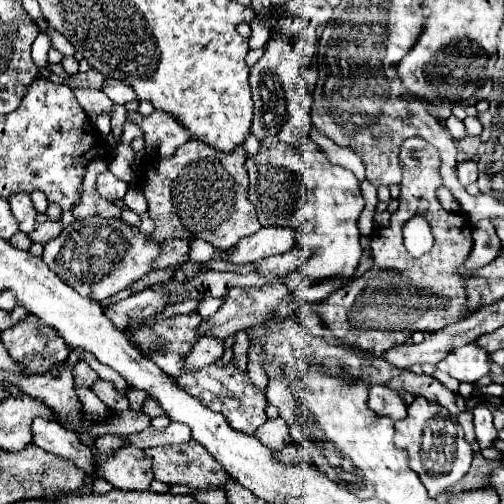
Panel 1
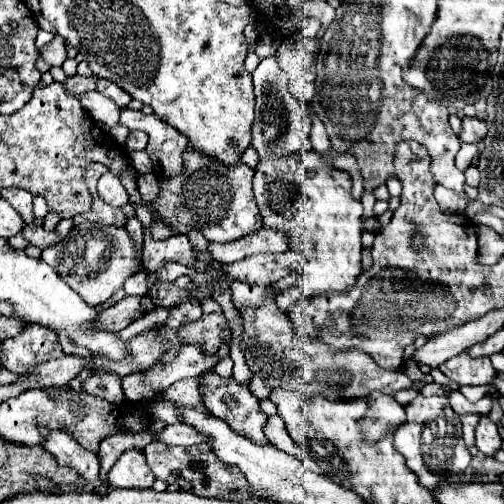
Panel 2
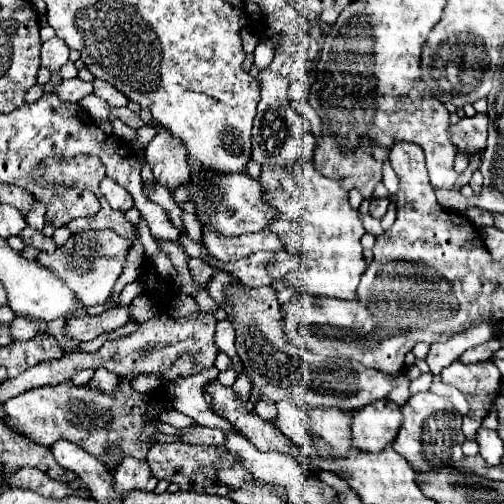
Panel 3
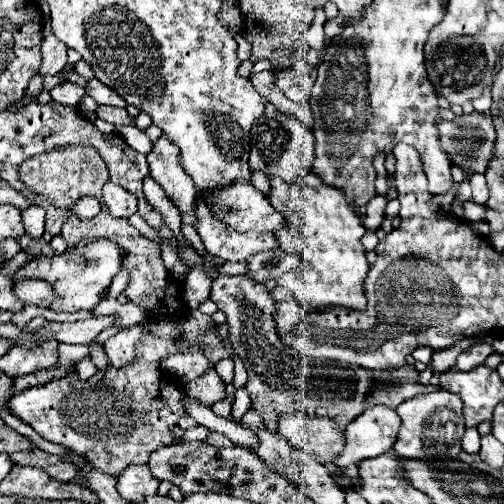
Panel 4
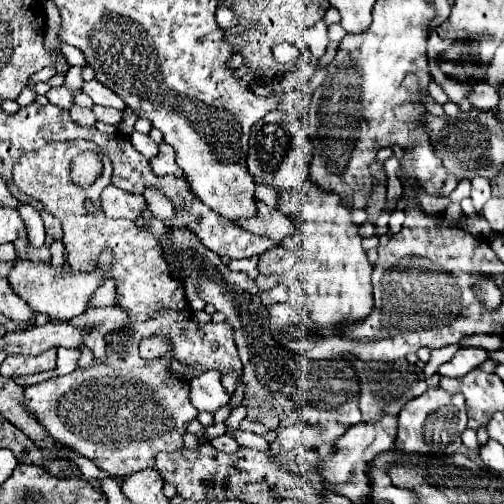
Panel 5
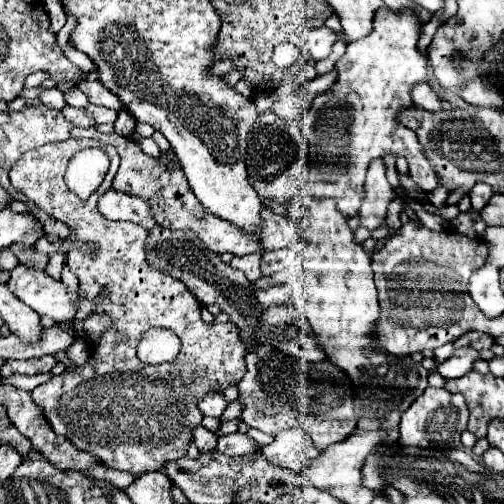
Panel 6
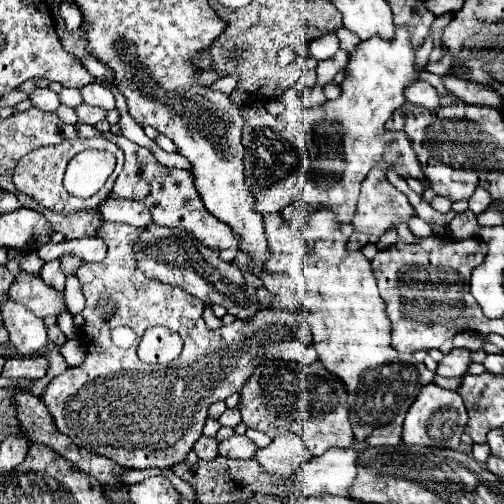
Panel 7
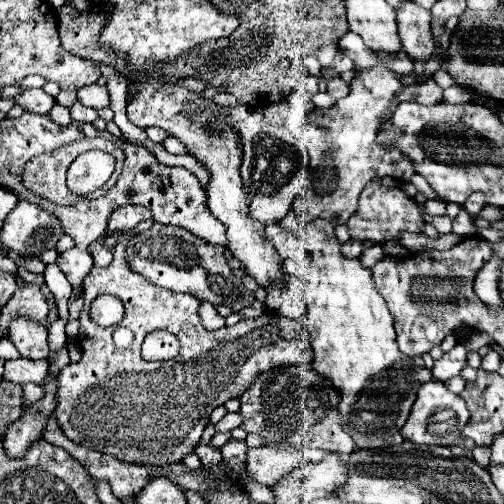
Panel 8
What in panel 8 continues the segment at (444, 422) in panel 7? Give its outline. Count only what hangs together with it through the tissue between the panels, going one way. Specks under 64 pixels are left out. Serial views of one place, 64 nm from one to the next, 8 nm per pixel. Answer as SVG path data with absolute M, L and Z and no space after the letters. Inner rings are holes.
M430 380L420 386L418 398L412 406L412 412L408 416L408 422L402 428L402 436L412 440L414 444L436 444L436 446L454 446L458 444L458 436L468 422L470 414L466 408L466 402L450 392L442 382Z

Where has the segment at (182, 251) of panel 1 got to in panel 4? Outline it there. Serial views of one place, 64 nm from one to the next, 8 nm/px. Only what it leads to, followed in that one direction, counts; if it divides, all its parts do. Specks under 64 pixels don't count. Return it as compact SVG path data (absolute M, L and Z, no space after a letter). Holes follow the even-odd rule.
M226 262L225 264L222 264L222 270L220 270L220 272L229 275L247 274L247 262ZM196 266L194 276L188 276L186 282L184 282L184 292L186 294L182 294L182 298L184 298L184 302L188 304L190 310L196 310L208 298L210 288L212 288L210 272Z

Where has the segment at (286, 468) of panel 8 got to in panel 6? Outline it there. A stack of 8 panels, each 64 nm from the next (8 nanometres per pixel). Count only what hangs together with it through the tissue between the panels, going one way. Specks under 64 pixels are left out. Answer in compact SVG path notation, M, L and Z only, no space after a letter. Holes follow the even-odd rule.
M290 428L276 434L274 442L264 446L260 454L274 466L300 472L304 462L316 458L320 452L312 446L312 440L308 440L300 428Z

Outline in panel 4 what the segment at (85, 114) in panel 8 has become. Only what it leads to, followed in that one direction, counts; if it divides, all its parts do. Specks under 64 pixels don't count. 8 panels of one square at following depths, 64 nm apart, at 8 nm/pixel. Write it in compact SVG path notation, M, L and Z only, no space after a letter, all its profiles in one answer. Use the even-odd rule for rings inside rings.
M98 106L96 108L96 116L118 126L118 124L132 124L134 120L128 116L126 108L112 108L112 106Z

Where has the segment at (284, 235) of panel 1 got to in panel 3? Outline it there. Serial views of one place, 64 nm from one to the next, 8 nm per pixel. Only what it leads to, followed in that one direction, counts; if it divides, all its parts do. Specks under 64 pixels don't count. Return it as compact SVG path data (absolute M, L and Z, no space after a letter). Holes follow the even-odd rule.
M204 226L202 228L202 244L204 248L218 258L220 262L236 262L240 258L246 258L260 250L282 250L282 242L276 234L270 230L254 232L254 234L242 234L242 236L222 236L214 232L214 228Z

